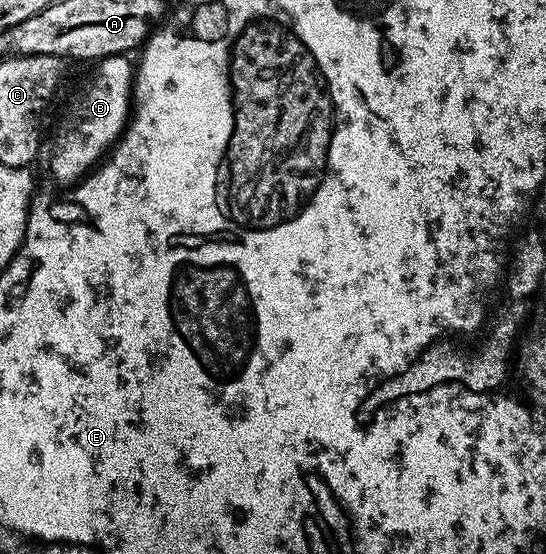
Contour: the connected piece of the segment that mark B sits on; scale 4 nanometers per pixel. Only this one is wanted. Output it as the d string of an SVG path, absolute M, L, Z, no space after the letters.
M115 54L109 58L101 58L95 63L92 79L77 92L72 98L72 103L64 110L64 119L52 138L52 143L47 143L46 158L48 154L48 170L56 182L75 184L89 173L116 145L121 134L124 133L128 119L134 105L134 66L128 63L129 59L122 54Z

